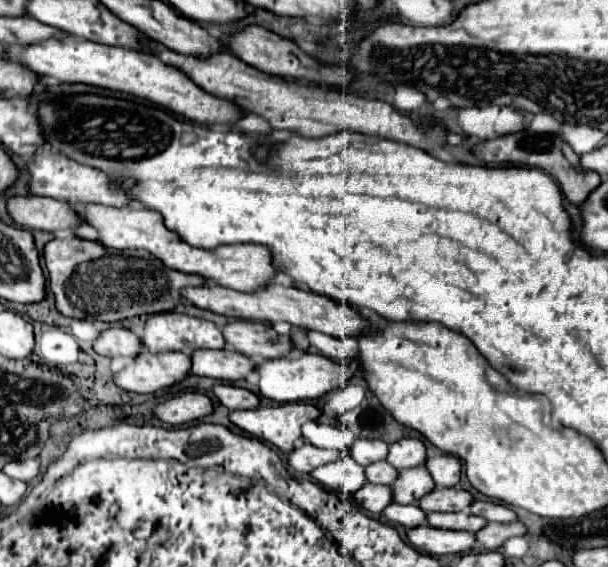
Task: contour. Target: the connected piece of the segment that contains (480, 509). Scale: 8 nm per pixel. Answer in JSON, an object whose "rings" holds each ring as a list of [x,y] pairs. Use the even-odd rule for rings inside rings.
{"rings":[[[474,500],[468,510],[476,516],[482,516],[482,518],[494,520],[494,522],[512,522],[512,520],[516,520],[516,514],[508,506],[496,504],[496,502],[490,502],[490,500]]]}

